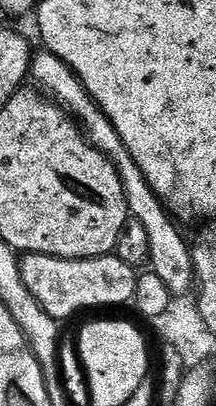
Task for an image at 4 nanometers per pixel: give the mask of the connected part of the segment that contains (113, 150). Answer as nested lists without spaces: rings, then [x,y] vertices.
[[[40,50],[33,55],[30,76],[33,81],[40,80],[39,87],[45,93],[51,94],[65,109],[75,113],[88,139],[114,162],[126,194],[129,217],[135,223],[136,220],[140,223],[140,228],[144,231],[145,238],[148,239],[148,256],[152,259],[151,272],[165,278],[173,278],[172,276],[195,277],[196,267],[192,261],[192,248],[180,237],[180,232],[176,229],[178,227],[177,221],[166,211],[165,201],[156,195],[150,182],[146,182],[138,162],[134,162],[130,150],[126,150],[122,138],[114,130],[112,123],[97,108],[96,101],[88,95],[88,91],[85,90],[68,64],[59,60],[53,52]]]

